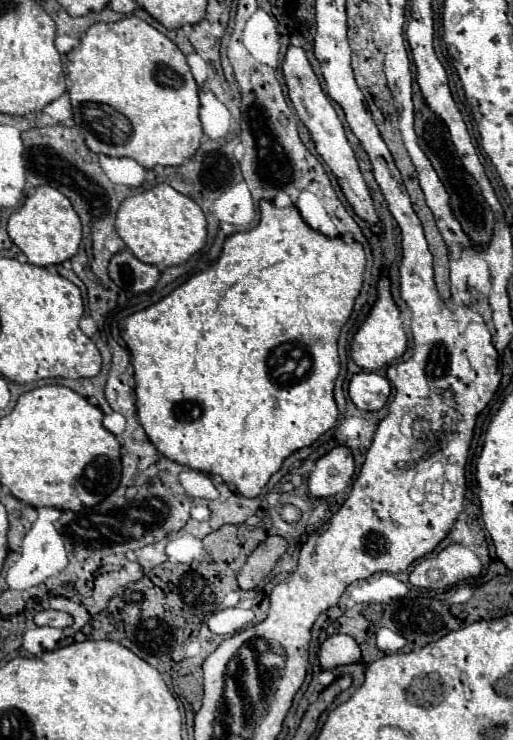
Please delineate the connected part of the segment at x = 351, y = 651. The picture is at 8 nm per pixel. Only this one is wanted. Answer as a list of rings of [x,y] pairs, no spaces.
[[[332,635],[322,643],[318,657],[320,657],[320,665],[324,669],[334,669],[340,665],[360,661],[360,649],[352,637]]]

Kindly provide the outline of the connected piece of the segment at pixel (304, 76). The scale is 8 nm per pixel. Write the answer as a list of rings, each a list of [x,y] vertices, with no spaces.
[[[288,47],[286,51],[286,57],[284,57],[284,65],[282,65],[282,73],[284,73],[284,81],[286,81],[286,87],[288,87],[288,97],[298,113],[298,117],[304,121],[304,125],[308,127],[312,139],[314,139],[314,145],[316,145],[316,151],[320,153],[320,157],[326,161],[326,165],[330,167],[330,171],[338,177],[340,181],[340,187],[348,199],[348,203],[354,207],[356,215],[370,221],[372,223],[372,231],[374,233],[380,233],[380,225],[378,225],[378,215],[374,211],[374,205],[372,205],[372,199],[370,199],[370,193],[368,193],[368,187],[362,179],[362,173],[360,173],[360,167],[358,167],[358,161],[356,161],[356,155],[346,139],[346,133],[344,133],[344,125],[340,123],[332,103],[328,101],[326,93],[322,91],[320,87],[320,81],[318,77],[314,75],[312,67],[310,67],[310,61],[304,53],[302,47]]]

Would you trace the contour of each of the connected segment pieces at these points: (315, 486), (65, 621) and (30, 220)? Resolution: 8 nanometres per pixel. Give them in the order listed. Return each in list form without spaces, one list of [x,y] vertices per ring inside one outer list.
[[[336,447],[320,457],[307,479],[310,497],[324,499],[342,493],[355,472],[355,461],[348,447]]]
[[[40,611],[36,617],[34,617],[34,623],[38,627],[42,625],[48,625],[48,627],[56,627],[56,629],[66,629],[74,623],[72,615],[64,613],[64,611]]]
[[[40,185],[32,195],[26,197],[24,205],[8,219],[8,235],[32,265],[48,267],[60,265],[78,253],[82,225],[72,203],[64,193],[50,185]]]

